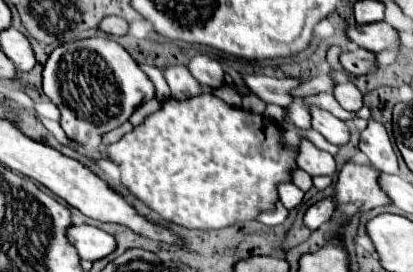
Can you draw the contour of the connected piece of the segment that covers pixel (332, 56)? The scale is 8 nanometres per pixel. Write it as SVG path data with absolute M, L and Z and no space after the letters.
M332 46L329 48L327 52L326 59L332 69L332 71L337 70L340 73L345 73L345 76L347 77L348 80L353 79L355 76L352 75L351 73L347 72L342 66L341 63L339 62L339 56L341 54L341 48L338 46Z

